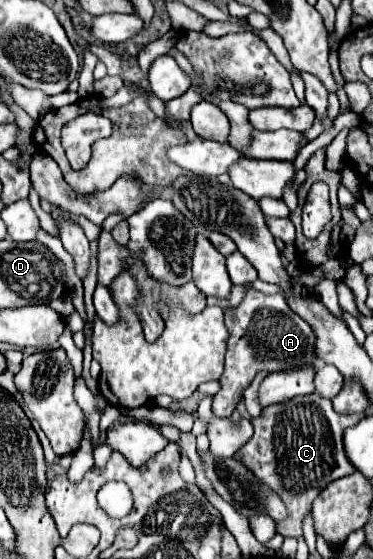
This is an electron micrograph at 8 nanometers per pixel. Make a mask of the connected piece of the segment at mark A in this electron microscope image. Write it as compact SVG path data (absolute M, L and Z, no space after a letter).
M248 289L236 309L224 311L224 321L230 337L226 351L226 369L220 377L220 391L214 395L212 403L212 413L216 417L228 417L236 409L242 391L254 381L260 371L290 371L302 365L314 367L320 363L316 357L316 335L312 327L302 317L294 315L282 293L266 295L256 289Z

